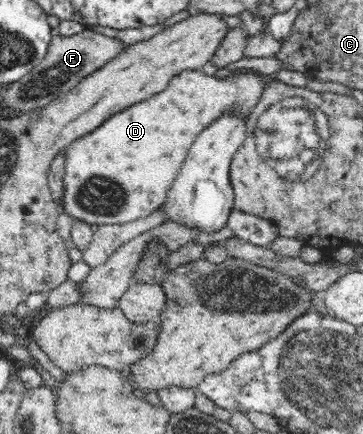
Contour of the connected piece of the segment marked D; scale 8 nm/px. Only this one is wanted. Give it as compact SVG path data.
M185 70L169 80L165 90L109 116L101 127L73 141L63 151L66 161L61 212L93 227L125 224L149 216L166 201L197 134L227 108L248 116L259 102L265 82L263 75L253 71L217 79Z

